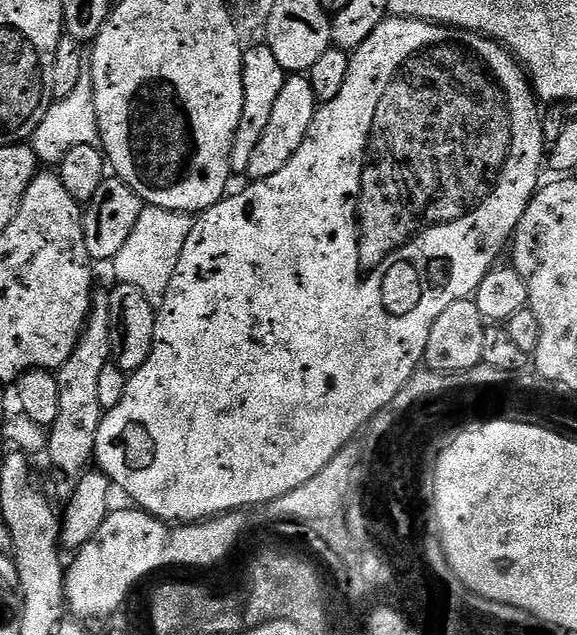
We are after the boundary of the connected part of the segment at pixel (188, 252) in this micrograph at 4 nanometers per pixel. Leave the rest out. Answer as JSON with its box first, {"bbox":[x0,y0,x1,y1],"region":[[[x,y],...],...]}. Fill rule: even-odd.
{"bbox":[94,16,546,524],"region":[[[395,16],[385,18],[382,24],[378,24],[378,28],[374,28],[374,32],[370,32],[368,39],[357,50],[351,51],[350,72],[346,72],[346,84],[343,86],[342,92],[338,92],[338,96],[334,96],[334,100],[323,103],[317,109],[314,120],[310,124],[310,132],[302,144],[302,148],[298,148],[298,152],[294,152],[290,164],[286,164],[286,168],[282,168],[282,172],[278,172],[266,180],[248,184],[245,190],[240,190],[237,194],[229,193],[221,202],[203,211],[193,221],[192,231],[190,236],[186,236],[186,244],[183,246],[182,256],[178,260],[178,268],[174,268],[174,276],[170,276],[170,288],[164,299],[158,304],[156,323],[154,324],[154,348],[150,352],[146,364],[142,364],[142,368],[138,368],[136,373],[129,377],[126,384],[126,396],[122,396],[122,400],[118,400],[116,407],[107,411],[100,422],[94,459],[100,473],[110,479],[117,491],[125,490],[136,501],[133,503],[139,509],[151,514],[153,518],[159,518],[161,522],[169,524],[195,524],[211,520],[216,515],[228,514],[233,510],[247,510],[264,506],[268,502],[278,500],[278,496],[286,496],[286,492],[294,492],[294,488],[302,488],[302,484],[306,484],[306,480],[314,480],[314,476],[318,476],[318,472],[322,472],[322,468],[326,468],[326,464],[330,464],[330,460],[334,460],[336,453],[349,445],[355,439],[352,437],[359,430],[361,433],[371,422],[372,417],[378,412],[382,412],[382,408],[386,408],[386,404],[390,404],[390,400],[394,400],[394,396],[398,396],[398,392],[402,392],[406,380],[410,380],[410,376],[421,369],[426,352],[426,340],[430,340],[430,328],[434,328],[434,320],[438,320],[438,316],[442,316],[442,312],[446,312],[446,308],[450,308],[450,304],[463,298],[471,299],[476,293],[478,284],[482,284],[484,277],[497,265],[496,257],[503,250],[505,253],[530,200],[536,195],[536,191],[541,185],[540,169],[545,169],[545,166],[546,147],[544,145],[542,106],[524,67],[516,61],[512,53],[504,49],[493,38],[487,38],[484,34],[475,34],[473,30],[439,26],[437,22],[423,22],[417,18],[397,18]],[[371,134],[372,159],[369,160],[368,167],[364,170],[364,153],[368,150],[368,137]]]}

